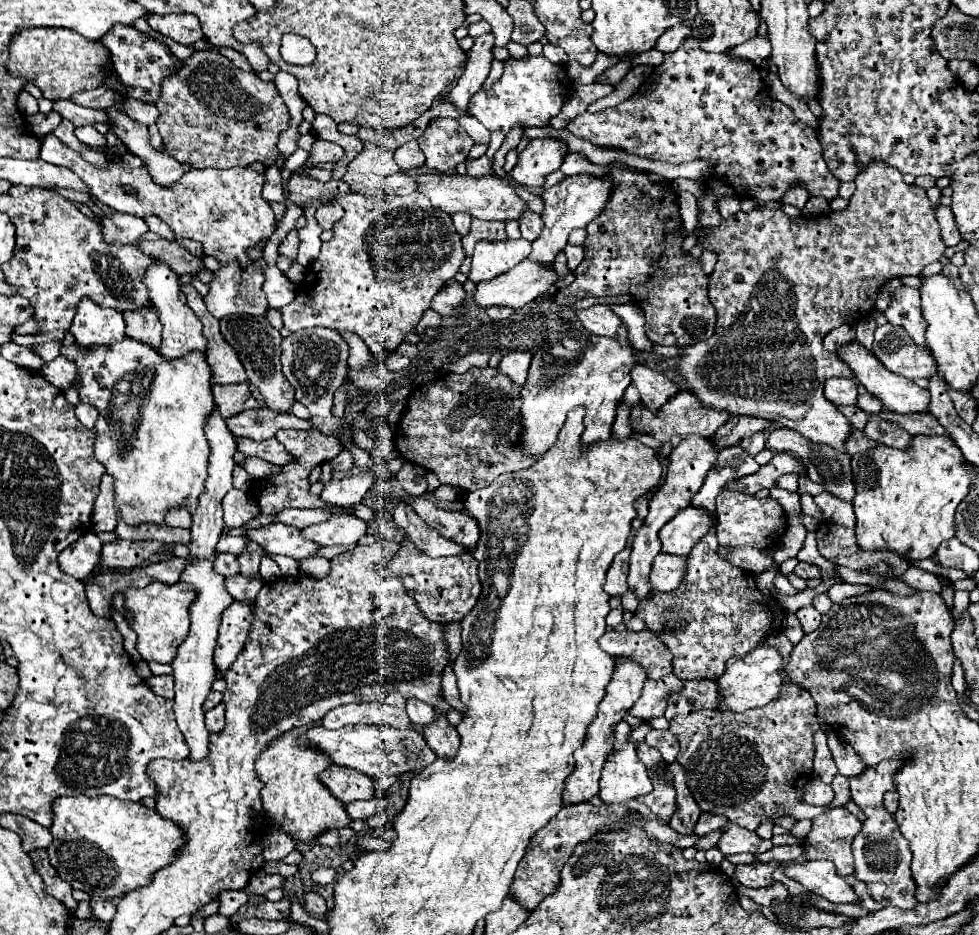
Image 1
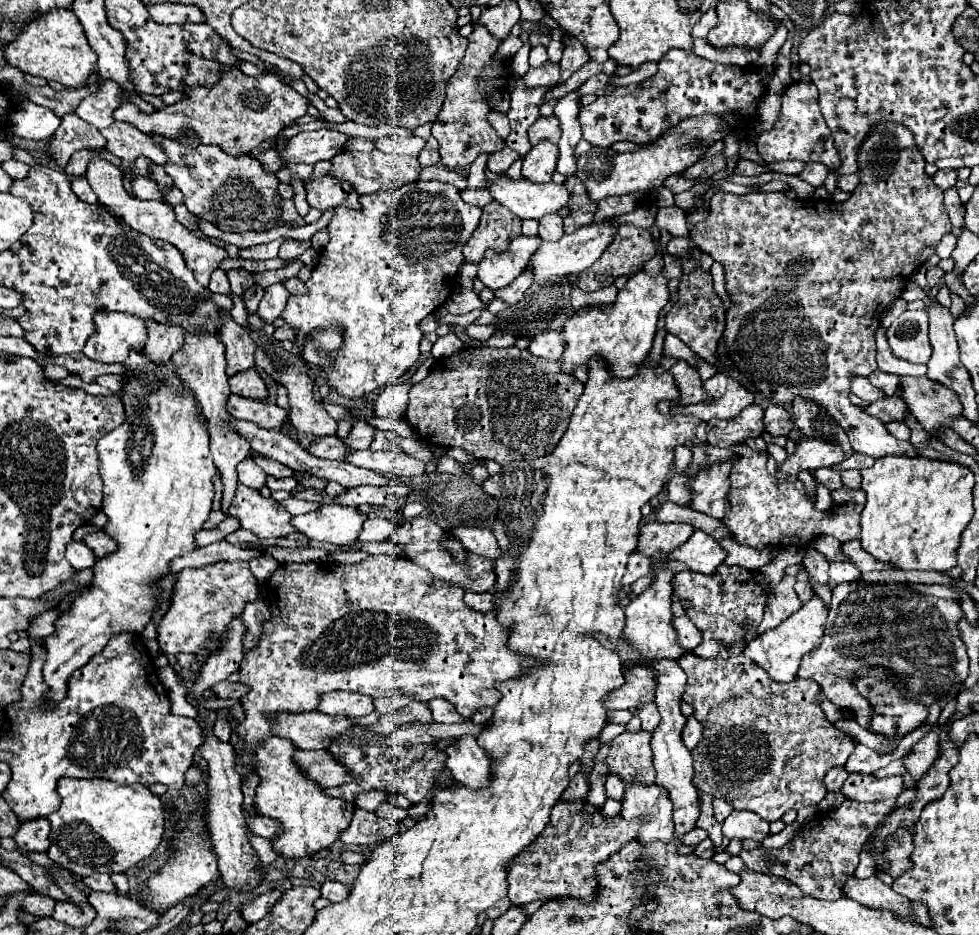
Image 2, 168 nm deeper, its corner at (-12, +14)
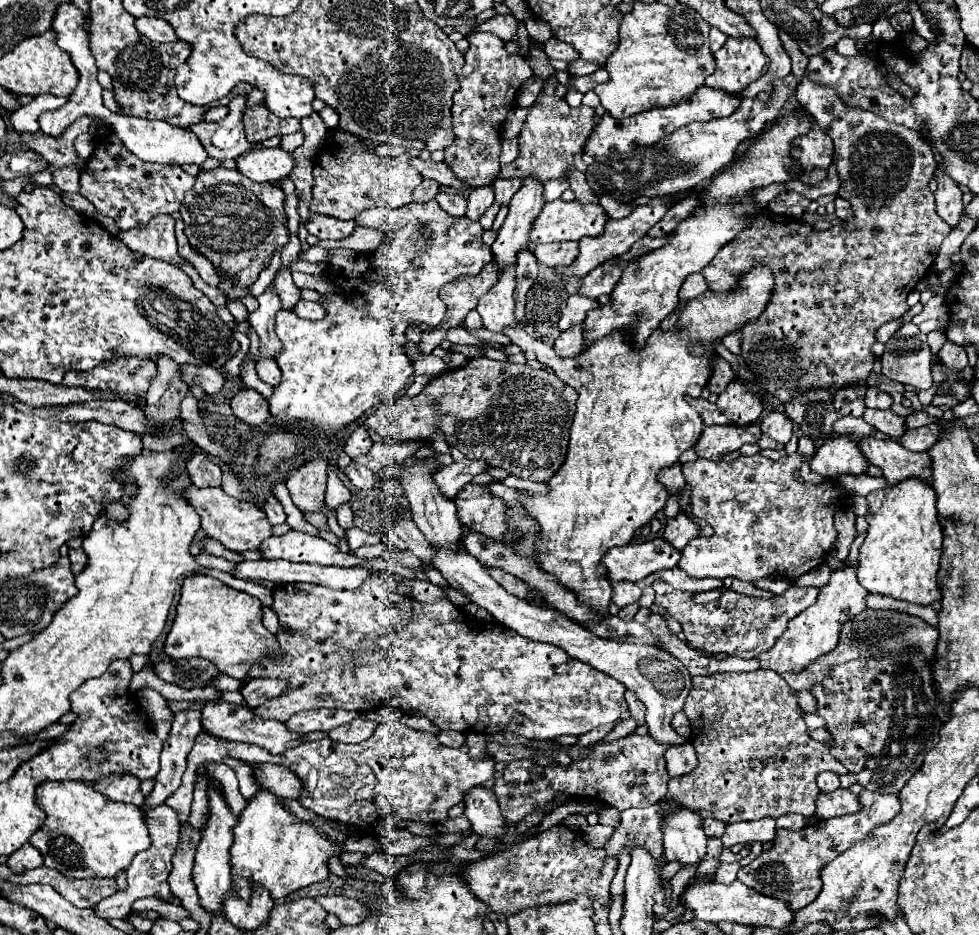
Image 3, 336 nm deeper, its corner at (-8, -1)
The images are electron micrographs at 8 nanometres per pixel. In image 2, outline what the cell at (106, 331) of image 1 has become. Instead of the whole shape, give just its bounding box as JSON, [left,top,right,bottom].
[84,312,146,364]

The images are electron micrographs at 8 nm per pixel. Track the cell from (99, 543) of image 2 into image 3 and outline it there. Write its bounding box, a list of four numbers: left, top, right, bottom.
[68,549,86,575]

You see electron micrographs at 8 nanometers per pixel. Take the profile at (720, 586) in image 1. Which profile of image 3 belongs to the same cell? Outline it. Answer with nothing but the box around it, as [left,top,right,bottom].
[664,509,700,549]

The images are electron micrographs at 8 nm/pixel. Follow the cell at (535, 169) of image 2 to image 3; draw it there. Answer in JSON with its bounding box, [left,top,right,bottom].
[492,179,544,267]

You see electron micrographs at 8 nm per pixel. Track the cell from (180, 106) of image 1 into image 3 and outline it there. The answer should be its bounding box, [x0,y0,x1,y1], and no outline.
[242,103,300,143]

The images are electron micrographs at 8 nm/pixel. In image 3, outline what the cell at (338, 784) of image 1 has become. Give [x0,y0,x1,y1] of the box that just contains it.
[254,763,304,799]

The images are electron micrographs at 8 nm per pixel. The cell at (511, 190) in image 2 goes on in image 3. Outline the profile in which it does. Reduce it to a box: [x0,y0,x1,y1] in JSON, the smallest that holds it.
[532,199,606,245]

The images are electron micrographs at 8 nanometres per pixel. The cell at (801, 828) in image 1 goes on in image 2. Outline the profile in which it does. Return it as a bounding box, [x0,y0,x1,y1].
[824,768,848,792]

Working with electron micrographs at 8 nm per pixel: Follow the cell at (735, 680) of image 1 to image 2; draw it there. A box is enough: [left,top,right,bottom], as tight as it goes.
[744,594,828,682]

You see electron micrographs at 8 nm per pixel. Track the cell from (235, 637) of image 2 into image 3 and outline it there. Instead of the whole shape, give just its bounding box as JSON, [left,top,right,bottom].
[144,699,202,807]

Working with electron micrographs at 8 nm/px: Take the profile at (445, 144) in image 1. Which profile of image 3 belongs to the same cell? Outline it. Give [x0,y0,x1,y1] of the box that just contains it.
[444,33,532,187]

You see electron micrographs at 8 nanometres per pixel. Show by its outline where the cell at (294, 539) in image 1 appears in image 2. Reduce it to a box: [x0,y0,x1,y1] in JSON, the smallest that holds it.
[226,482,292,538]

